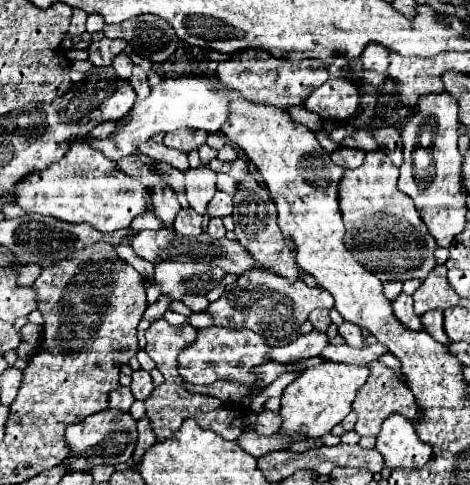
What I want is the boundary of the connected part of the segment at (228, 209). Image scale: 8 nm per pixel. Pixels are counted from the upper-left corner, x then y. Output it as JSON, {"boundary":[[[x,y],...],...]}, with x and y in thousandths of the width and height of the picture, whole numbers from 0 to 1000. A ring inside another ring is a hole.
{"boundary":[[[464,394],[455,402],[455,410],[443,419],[447,447],[481,447],[481,443],[494,443],[494,435],[498,435],[498,410],[485,398]]]}

